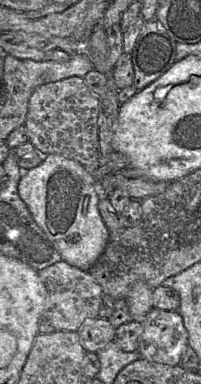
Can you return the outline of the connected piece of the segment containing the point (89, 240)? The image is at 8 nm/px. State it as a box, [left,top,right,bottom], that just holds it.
[18,153,110,271]

